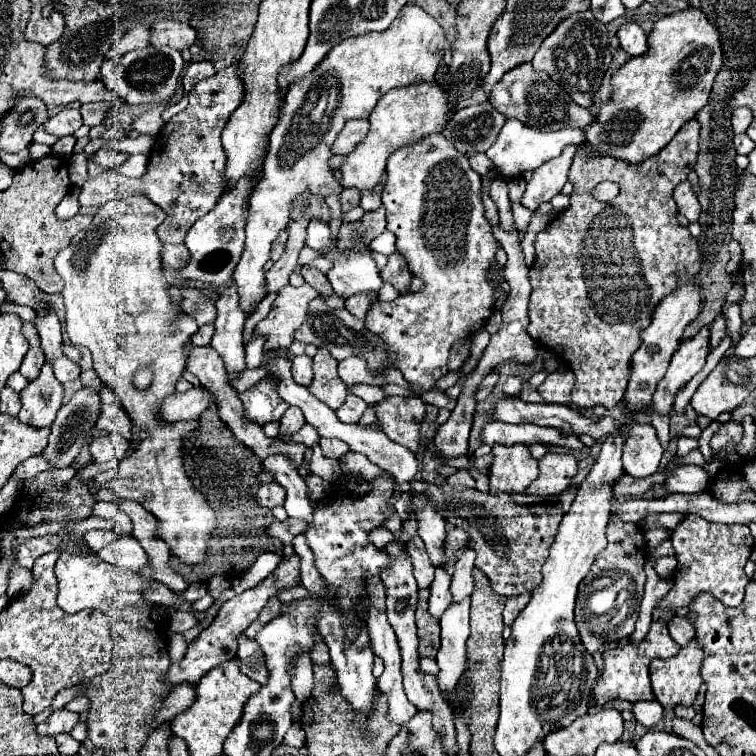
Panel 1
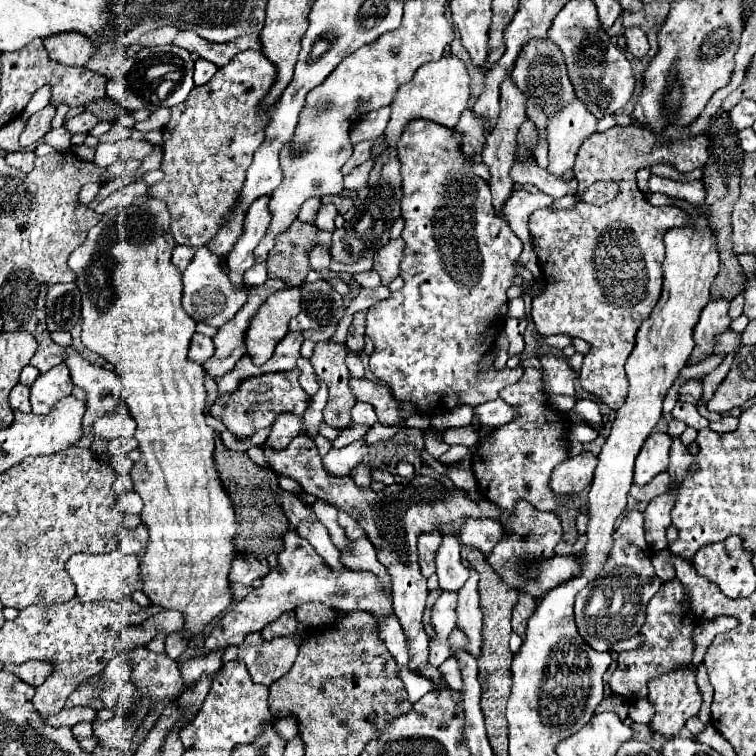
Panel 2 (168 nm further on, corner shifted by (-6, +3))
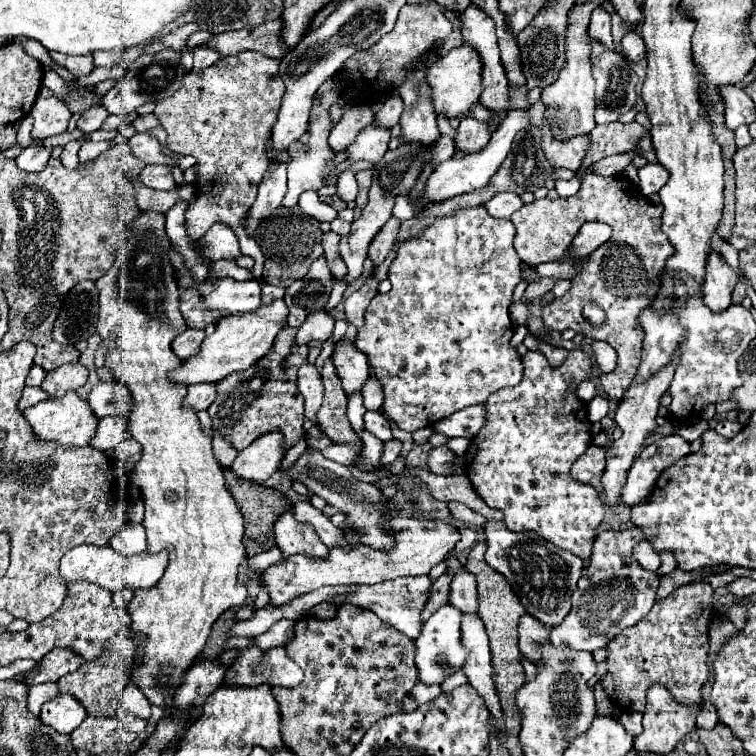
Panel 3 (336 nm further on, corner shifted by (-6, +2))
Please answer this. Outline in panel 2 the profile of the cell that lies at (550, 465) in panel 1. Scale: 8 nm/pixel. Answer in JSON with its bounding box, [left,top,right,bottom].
[550,453,598,495]

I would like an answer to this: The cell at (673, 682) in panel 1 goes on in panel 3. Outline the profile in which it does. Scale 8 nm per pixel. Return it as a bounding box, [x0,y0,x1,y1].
[634,684,698,754]

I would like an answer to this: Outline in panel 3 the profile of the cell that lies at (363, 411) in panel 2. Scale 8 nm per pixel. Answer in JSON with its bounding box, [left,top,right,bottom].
[364,412,392,442]

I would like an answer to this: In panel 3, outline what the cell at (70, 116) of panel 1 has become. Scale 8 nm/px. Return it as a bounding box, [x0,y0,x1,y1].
[78,104,108,134]

